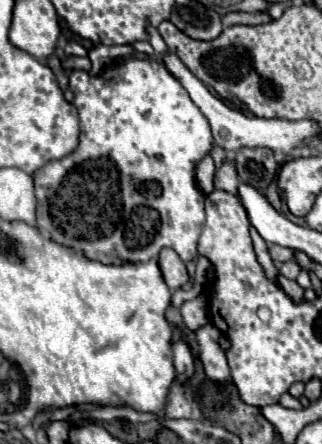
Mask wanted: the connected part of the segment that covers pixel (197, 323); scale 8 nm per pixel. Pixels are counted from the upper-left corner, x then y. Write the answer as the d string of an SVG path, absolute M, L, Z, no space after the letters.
M202 296L184 302L182 308L180 308L180 312L182 312L184 326L190 332L196 332L196 330L204 328L210 322L208 320L208 304L206 304L206 298L202 298Z

